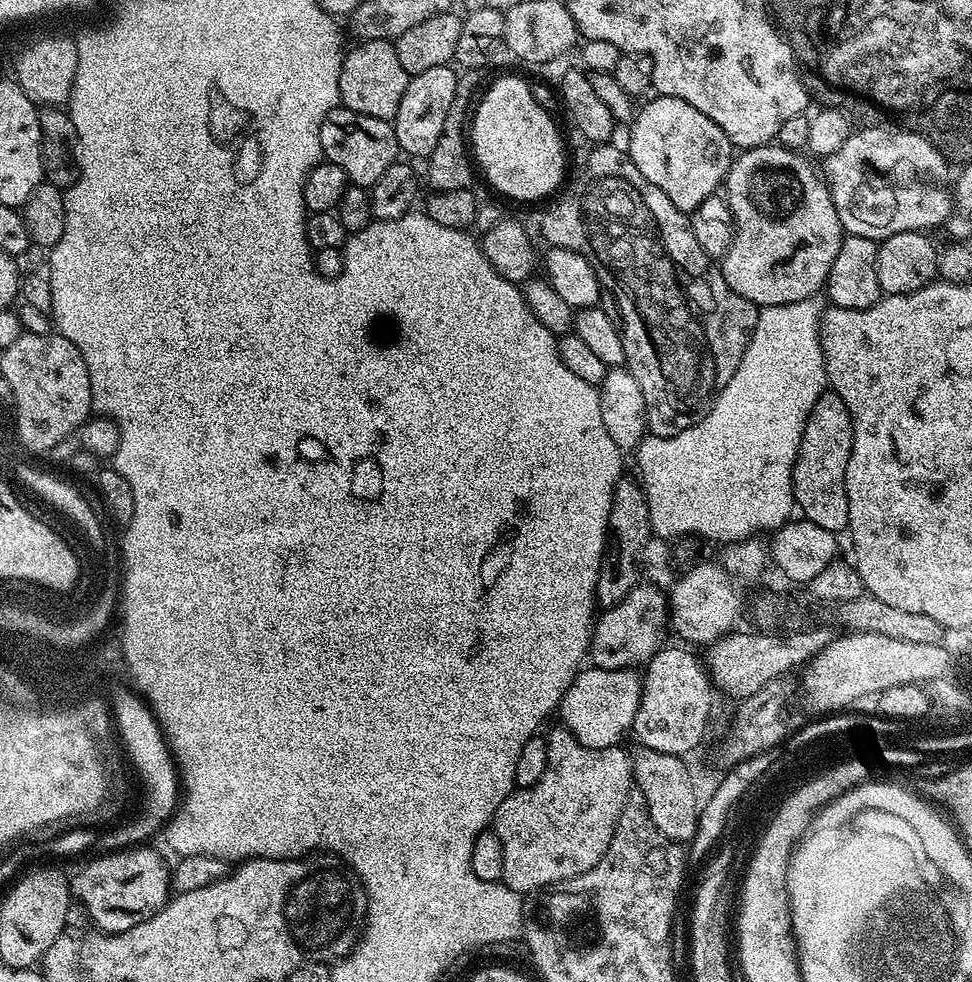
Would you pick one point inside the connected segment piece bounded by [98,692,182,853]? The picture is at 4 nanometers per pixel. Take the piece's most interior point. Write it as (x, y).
(144, 741)

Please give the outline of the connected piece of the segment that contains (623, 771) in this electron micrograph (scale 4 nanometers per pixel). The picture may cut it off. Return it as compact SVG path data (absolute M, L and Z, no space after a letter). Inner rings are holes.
M556 726L552 733L547 733L546 739L546 774L542 774L534 786L512 791L502 806L496 808L494 817L494 831L502 842L502 883L521 894L536 892L547 884L563 885L593 868L606 854L628 800L628 792L634 787L632 761L629 753L623 752L623 747L587 748L563 726Z

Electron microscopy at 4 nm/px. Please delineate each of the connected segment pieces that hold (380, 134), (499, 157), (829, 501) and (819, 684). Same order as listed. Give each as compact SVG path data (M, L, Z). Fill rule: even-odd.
M343 106L332 108L330 114L326 114L320 131L320 145L324 151L323 159L327 163L342 166L342 170L347 174L353 185L367 189L371 189L372 184L378 182L378 178L382 178L386 166L397 163L398 153L400 152L400 147L396 141L396 129L389 121L370 118L366 114L358 114Z
M504 76L501 80L494 81L485 90L484 97L482 96L483 92L475 105L474 115L470 120L470 148L474 153L474 160L479 171L481 168L485 178L502 195L509 196L512 200L540 200L543 196L548 195L551 197L566 180L566 175L564 176L564 144L560 141L560 132L556 129L551 114L536 101L531 86L516 76Z
M825 390L810 410L804 433L800 439L800 449L792 467L792 499L795 507L803 519L809 520L814 526L822 526L822 530L830 530L840 534L848 527L850 506L846 498L844 483L846 482L846 470L848 469L851 453L852 415L850 410L846 406L846 402L842 402L838 393Z
M848 632L844 637L833 639L830 646L826 646L817 656L813 656L803 665L804 672L804 700L812 708L817 708L820 714L840 714L851 704L864 700L867 696L877 694L891 687L904 686L913 682L917 685L927 685L927 680L937 682L945 679L948 672L948 652L940 644L926 642L901 642L899 638L886 638L882 634L866 634L865 632Z

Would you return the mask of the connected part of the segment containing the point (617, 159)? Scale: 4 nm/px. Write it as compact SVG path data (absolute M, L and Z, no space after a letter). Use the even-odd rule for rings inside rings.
M606 143L591 149L593 152L585 158L584 165L576 172L576 177L573 180L571 177L563 185L562 191L551 201L553 204L545 210L544 217L540 220L540 232L544 235L545 245L574 250L582 254L582 258L586 258L590 266L600 268L598 276L604 276L603 284L608 284L608 288L616 288L616 296L620 296L620 308L624 308L624 324L628 324L628 332L624 332L624 336L628 336L628 352L624 355L624 364L628 372L634 374L634 382L638 382L642 390L642 398L648 415L647 431L654 436L673 436L682 428L689 428L699 422L712 409L713 402L726 386L726 382L734 378L734 370L738 370L738 362L742 362L742 354L756 329L760 308L746 298L734 294L734 290L730 290L730 286L722 279L719 271L712 272L708 276L710 258L704 253L702 246L698 246L698 238L694 238L689 217L680 212L678 206L674 206L674 202L670 202L670 198L666 198L666 194L658 190L658 186L642 178L642 170L634 166L634 162L628 157L623 147L612 147L611 143Z

